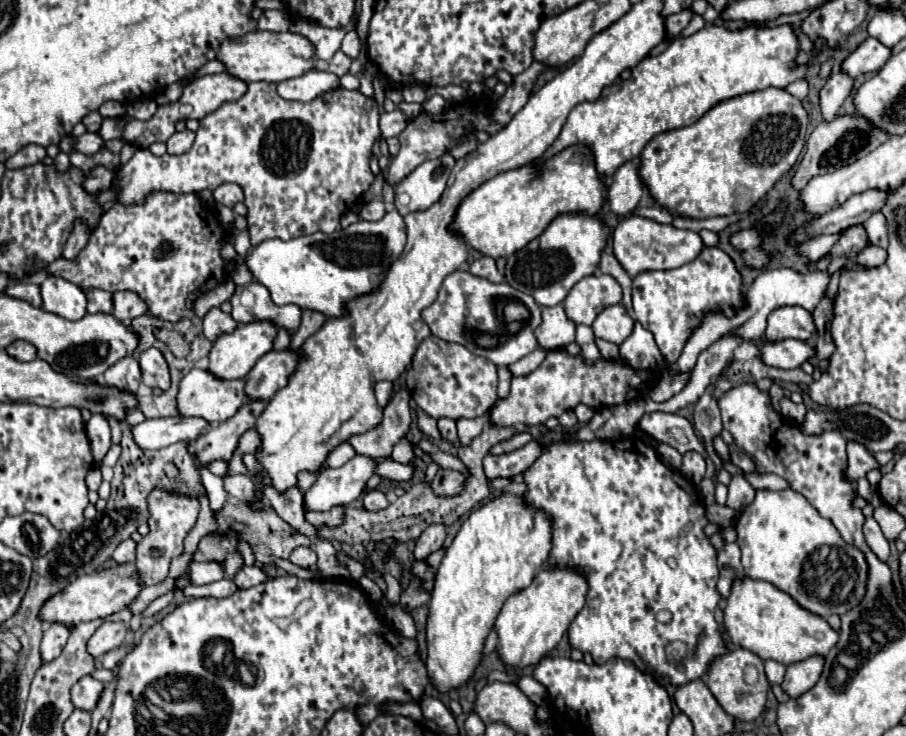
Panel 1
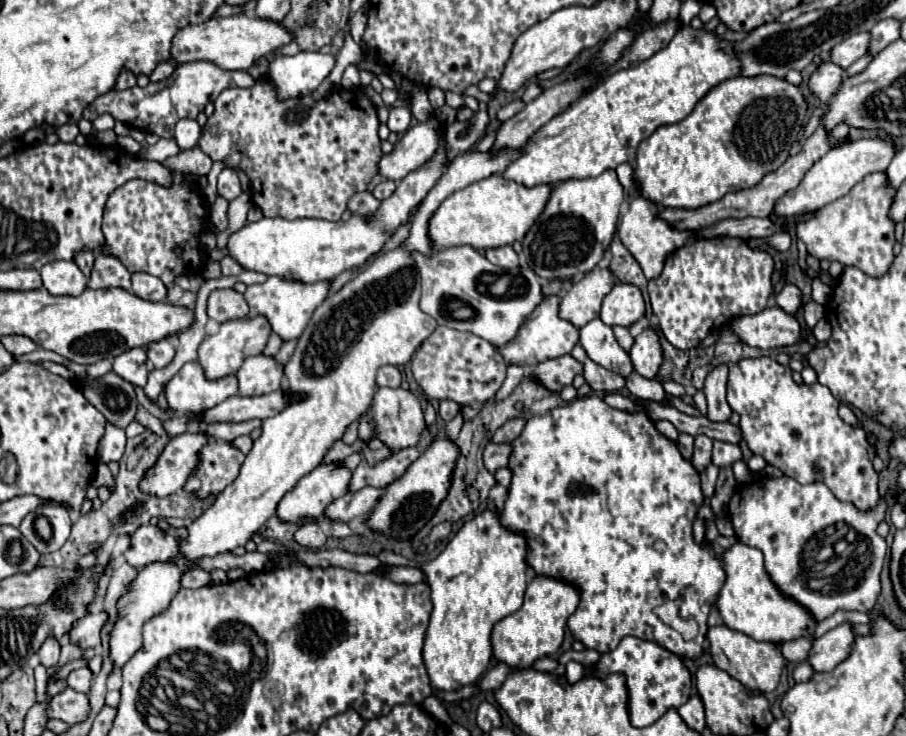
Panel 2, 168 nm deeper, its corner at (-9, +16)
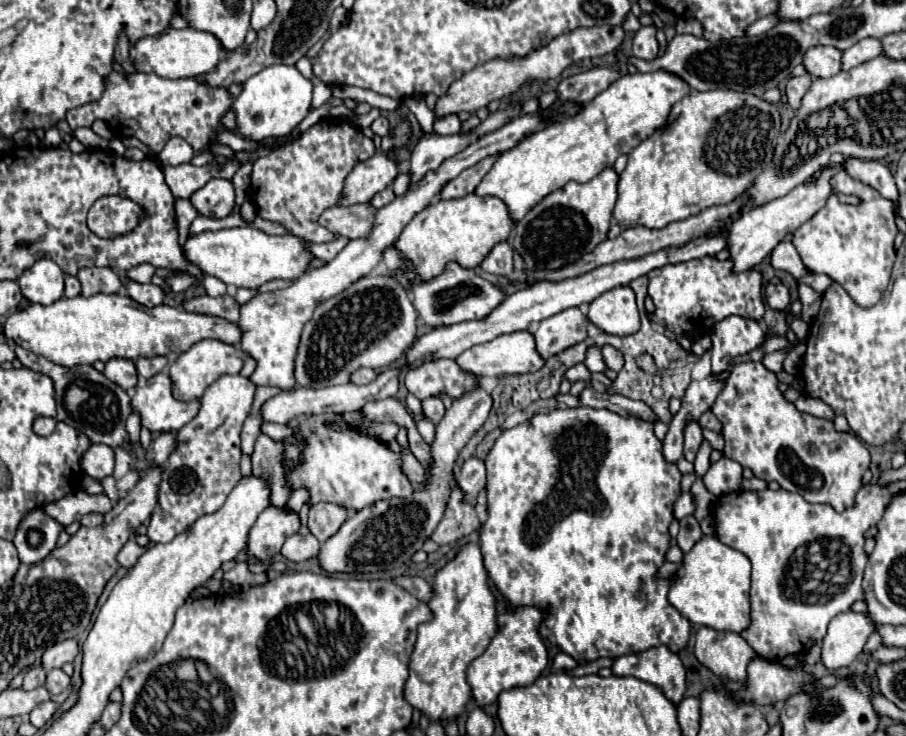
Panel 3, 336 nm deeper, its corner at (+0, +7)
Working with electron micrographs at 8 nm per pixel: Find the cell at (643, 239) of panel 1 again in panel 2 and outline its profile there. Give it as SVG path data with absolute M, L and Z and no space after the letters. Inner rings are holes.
M637 196L631 204L629 204L629 212L621 218L619 222L619 238L623 242L623 246L633 254L633 258L639 262L643 274L647 276L647 280L657 278L661 274L661 268L665 264L665 260L681 246L689 246L693 244L699 234L697 230L679 230L673 224L669 224L667 220L659 218L659 208L657 204L653 204L651 200Z

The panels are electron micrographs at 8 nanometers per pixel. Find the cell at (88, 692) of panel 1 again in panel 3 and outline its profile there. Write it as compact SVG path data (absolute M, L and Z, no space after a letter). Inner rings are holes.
M52 669L48 671L46 675L46 689L52 693L52 695L58 695L62 691L66 691L70 685L70 677L62 671L62 669Z

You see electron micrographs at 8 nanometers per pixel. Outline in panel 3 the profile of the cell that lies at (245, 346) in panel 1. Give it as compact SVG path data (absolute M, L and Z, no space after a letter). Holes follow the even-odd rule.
M206 339L194 343L188 351L180 353L178 359L168 367L168 377L172 381L172 395L180 401L192 401L200 399L200 393L208 385L212 385L218 377L222 375L236 375L242 369L242 359L236 353L234 345L224 345L222 341L216 339Z

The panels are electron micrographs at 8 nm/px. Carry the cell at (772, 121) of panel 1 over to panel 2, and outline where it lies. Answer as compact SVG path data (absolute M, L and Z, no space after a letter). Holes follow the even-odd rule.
M737 76L737 78L729 78L721 84L717 84L713 90L709 90L705 94L705 98L693 108L693 112L677 122L677 124L667 124L667 126L659 126L649 138L645 138L641 144L639 144L639 150L637 150L637 168L635 168L635 176L637 176L637 182L639 182L639 194L653 200L655 204L663 204L667 208L701 208L701 204L711 204L711 202L717 202L721 200L725 194L729 192L739 192L739 190L745 190L745 188L753 188L757 186L769 172L775 172L787 158L789 158L789 150L791 146L797 142L797 138L801 136L803 132L803 126L805 126L805 116L807 116L807 102L801 94L801 90L795 86L795 84L789 84L785 78L777 78L777 76L753 76L753 78L745 78L745 76Z

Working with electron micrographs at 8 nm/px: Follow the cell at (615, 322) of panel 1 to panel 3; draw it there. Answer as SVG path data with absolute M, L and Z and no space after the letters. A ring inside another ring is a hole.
M628 285L606 291L590 303L588 319L610 335L624 337L636 333L640 329L640 311L634 291Z

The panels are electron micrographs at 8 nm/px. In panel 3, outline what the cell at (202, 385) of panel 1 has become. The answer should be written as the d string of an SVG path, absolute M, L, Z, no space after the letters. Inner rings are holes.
M158 373L140 385L130 399L132 413L140 417L142 427L152 433L174 433L184 427L196 415L200 407L198 401L178 401L172 395L172 383L168 381L168 373Z

